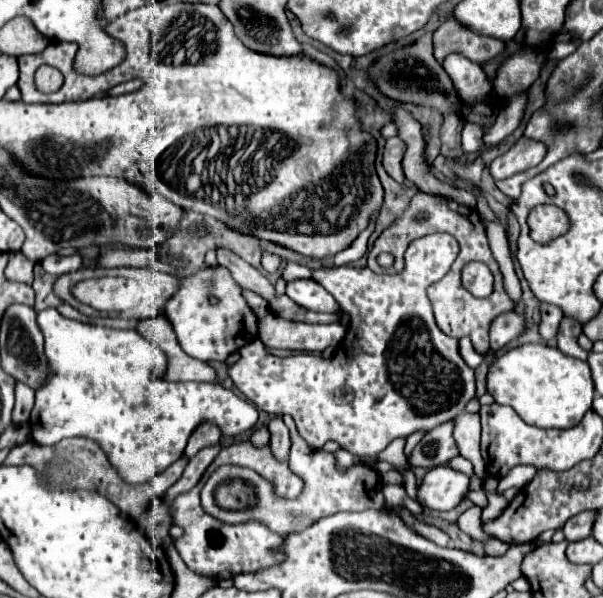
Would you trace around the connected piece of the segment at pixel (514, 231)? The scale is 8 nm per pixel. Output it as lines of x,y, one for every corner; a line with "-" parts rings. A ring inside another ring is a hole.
508,208
508,244
510,244
510,252
516,254
518,246
516,246
516,240
520,236
520,224
516,220
516,216
512,214
512,210

